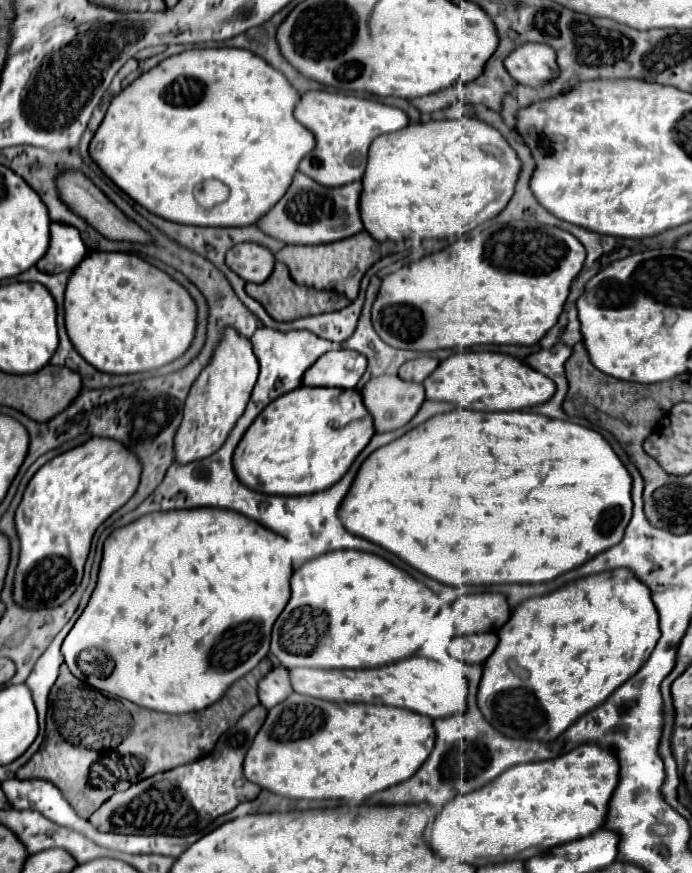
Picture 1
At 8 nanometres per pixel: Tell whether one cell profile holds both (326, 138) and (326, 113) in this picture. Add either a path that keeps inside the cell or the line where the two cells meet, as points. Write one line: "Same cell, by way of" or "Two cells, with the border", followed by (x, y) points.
Same cell, by way of (328, 126)

